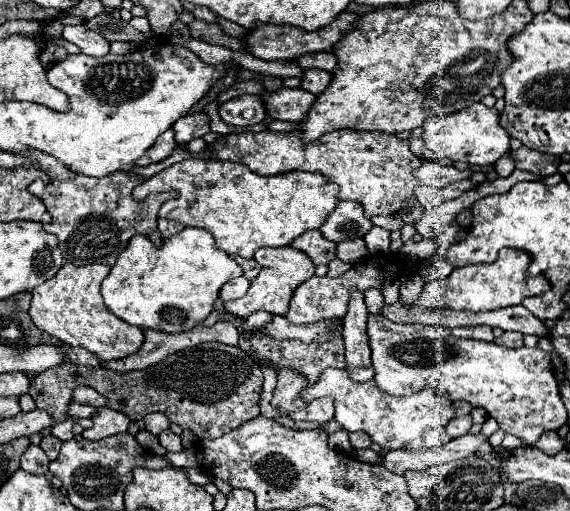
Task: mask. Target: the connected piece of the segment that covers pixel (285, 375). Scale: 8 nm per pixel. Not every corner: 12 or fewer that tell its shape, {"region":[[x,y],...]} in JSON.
{"region":[[279,372],[273,408],[283,416],[305,406],[305,380],[297,372]]}

